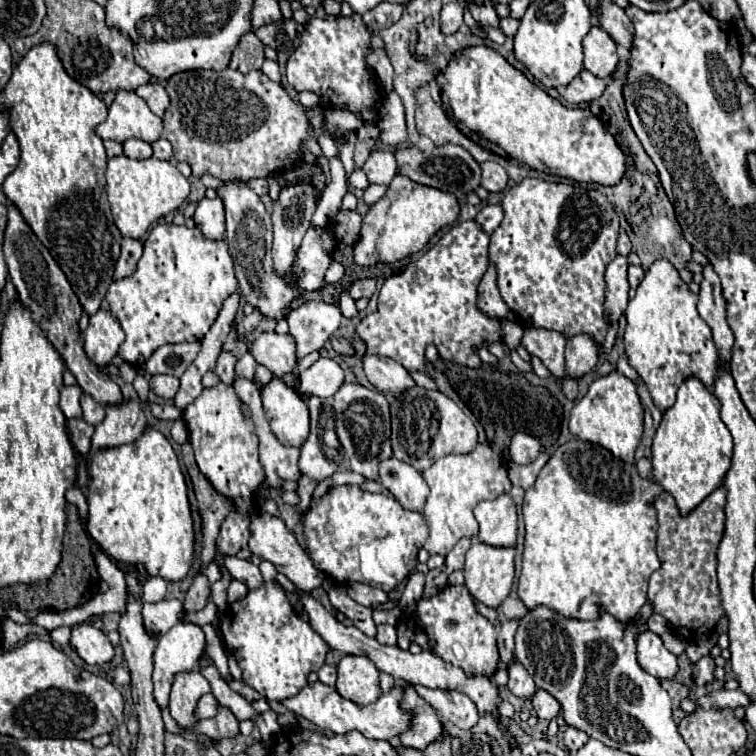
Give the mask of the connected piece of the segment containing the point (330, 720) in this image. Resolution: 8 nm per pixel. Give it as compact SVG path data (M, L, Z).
M315 682L315 684L303 686L303 690L297 696L287 698L281 704L287 710L295 712L297 716L303 716L309 722L313 722L323 732L327 730L327 732L333 732L333 734L347 734L351 730L357 730L365 738L389 740L393 736L399 736L405 730L405 724L409 724L409 714L401 712L399 698L401 698L401 690L395 686L389 694L381 694L377 702L367 704L367 706L359 706L359 704L353 704L351 700L345 700L335 688L325 686L321 682Z

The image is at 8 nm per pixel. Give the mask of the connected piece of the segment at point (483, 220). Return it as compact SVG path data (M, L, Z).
M487 204L487 206L483 206L475 220L481 224L481 228L485 228L487 234L491 234L501 224L501 220L503 220L501 204Z

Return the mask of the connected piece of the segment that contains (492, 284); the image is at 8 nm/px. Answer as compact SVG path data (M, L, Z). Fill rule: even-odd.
M493 266L487 268L481 284L479 284L479 296L477 296L479 312L493 320L505 320L509 316L509 308L505 308L505 302L501 300L497 292L497 272Z

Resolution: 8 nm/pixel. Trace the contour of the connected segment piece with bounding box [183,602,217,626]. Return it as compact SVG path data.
M209 602L201 612L183 612L183 620L205 626L209 622L213 622L213 618L217 616L217 606L213 602Z

